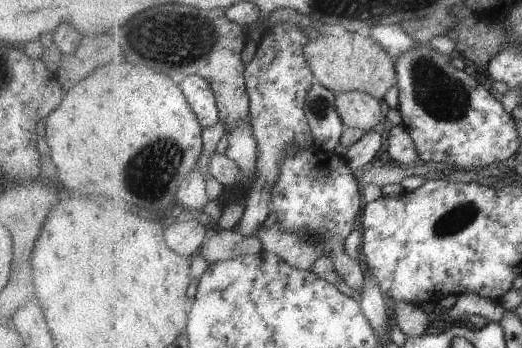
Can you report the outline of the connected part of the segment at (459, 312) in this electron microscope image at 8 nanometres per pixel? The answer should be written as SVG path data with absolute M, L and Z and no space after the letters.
M478 294L459 295L456 303L449 309L441 307L438 303L426 303L423 306L426 312L444 314L444 316L450 316L450 318L455 320L464 318L464 315L472 316L472 314L483 314L491 321L499 321L504 316L502 313L504 310L498 305L498 302Z

